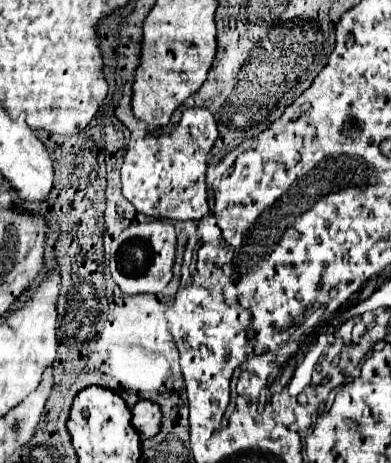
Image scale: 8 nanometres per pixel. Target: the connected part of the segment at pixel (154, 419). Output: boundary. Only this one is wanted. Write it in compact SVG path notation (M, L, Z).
M140 400L132 408L132 426L136 428L136 432L142 438L154 438L158 434L160 418L162 418L162 412L160 412L158 404L154 404L154 402Z

